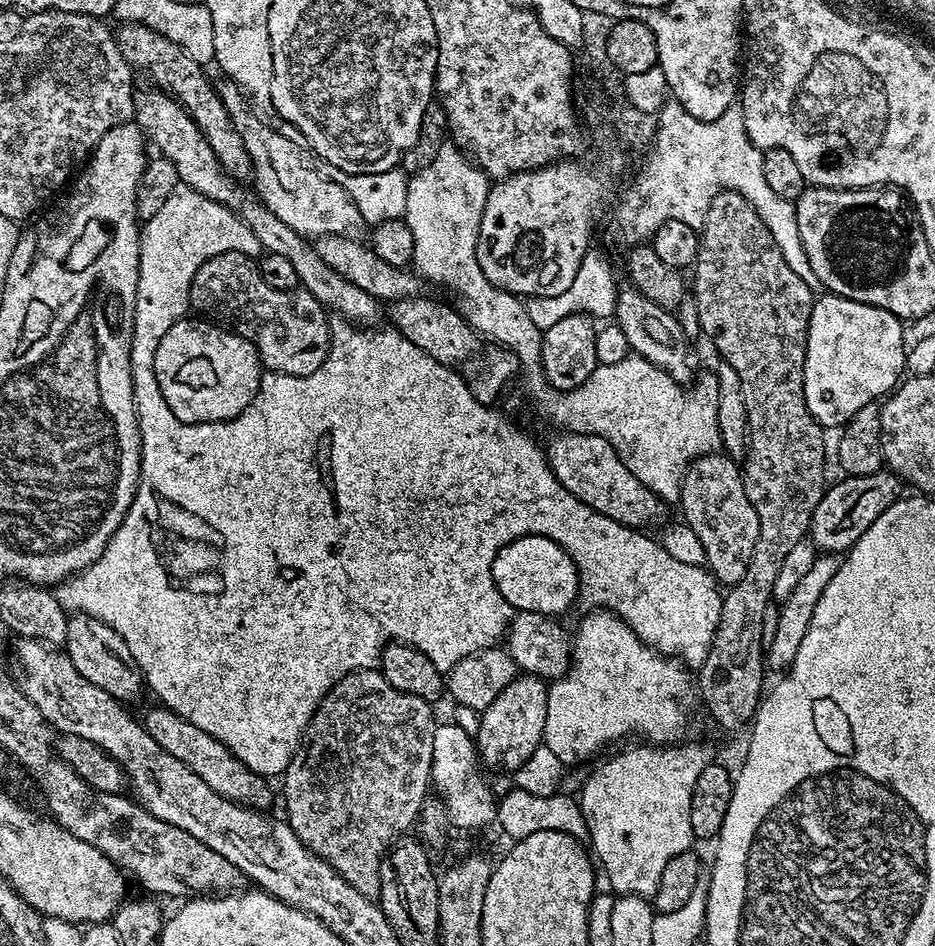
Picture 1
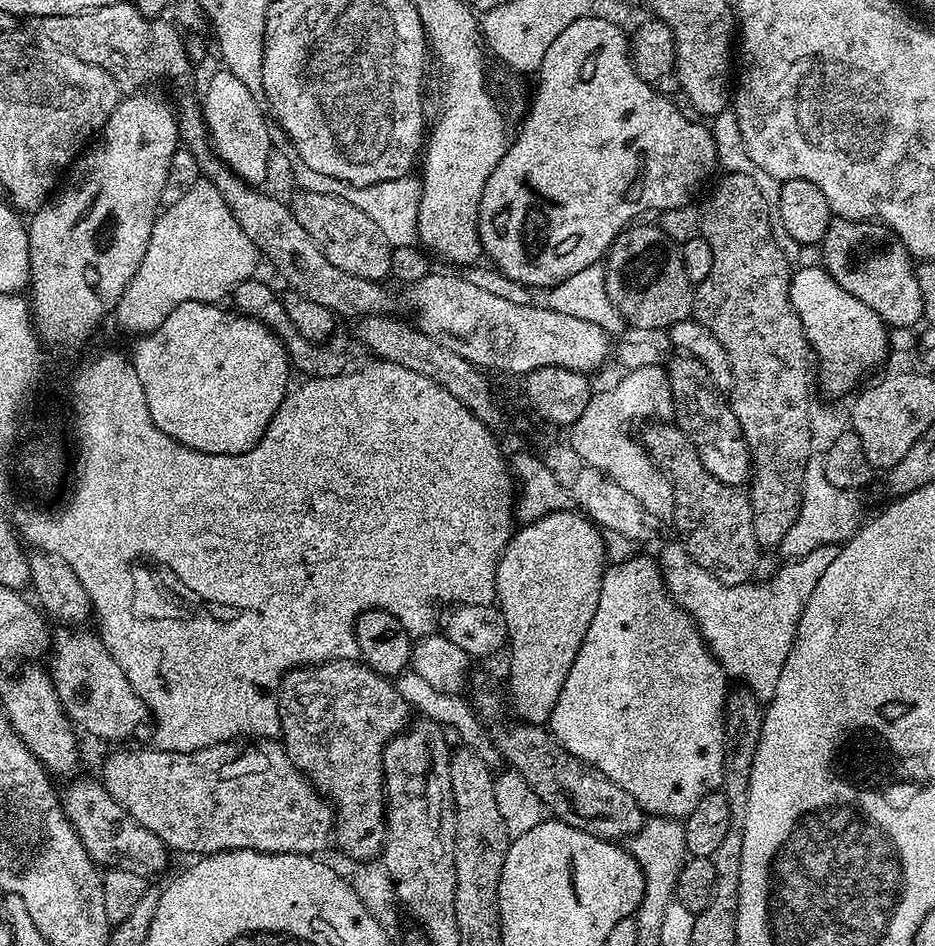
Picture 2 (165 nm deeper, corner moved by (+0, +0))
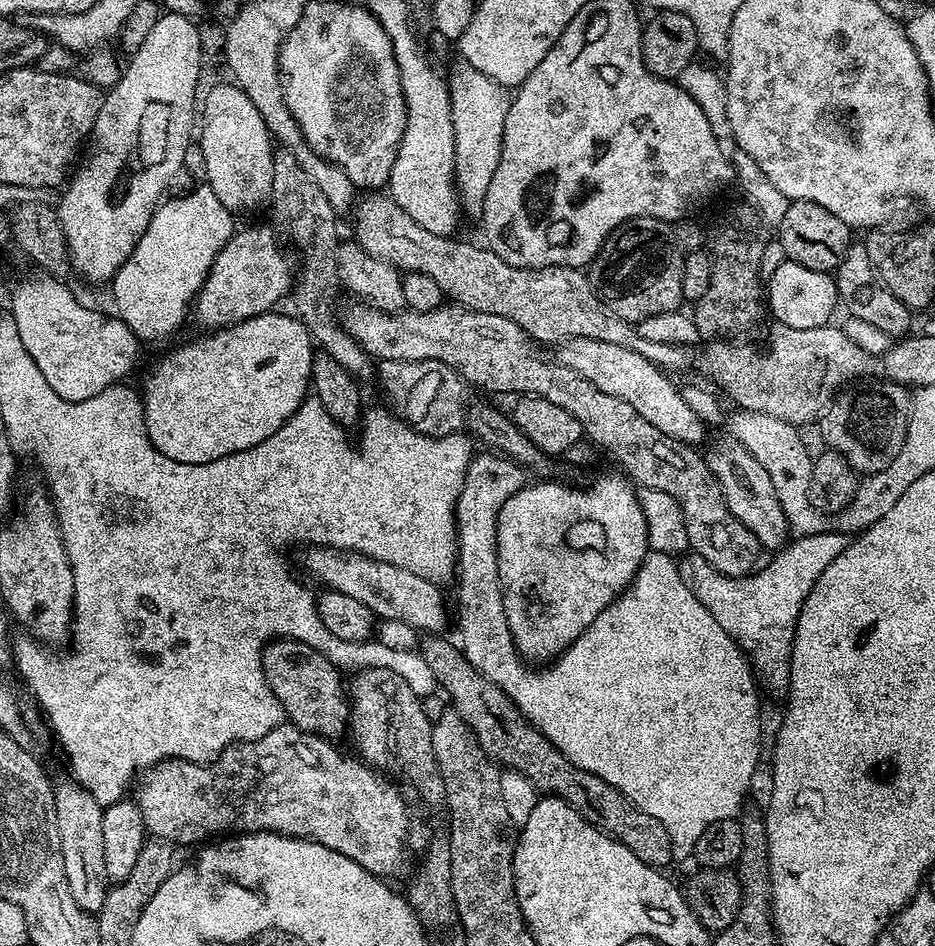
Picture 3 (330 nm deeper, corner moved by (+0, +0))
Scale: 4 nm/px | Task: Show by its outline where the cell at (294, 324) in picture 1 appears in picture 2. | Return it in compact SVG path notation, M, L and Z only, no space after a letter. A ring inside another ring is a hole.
M260 278L244 280L236 285L230 293L230 300L236 303L233 304L235 311L239 312L241 316L248 316L252 320L264 324L265 327L271 330L283 344L289 361L291 361L295 367L297 364L297 366L305 372L303 374L305 377L340 376L343 372L349 371L357 362L365 359L365 349L361 347L351 335L348 337L336 334L325 340L322 344L312 344L302 334L298 334L298 330L290 322L288 309L285 308L283 299L281 299L279 295L276 297L275 294L260 281Z

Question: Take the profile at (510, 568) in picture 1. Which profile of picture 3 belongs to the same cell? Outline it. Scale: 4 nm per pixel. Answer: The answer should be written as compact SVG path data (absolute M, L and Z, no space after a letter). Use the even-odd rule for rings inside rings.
M616 472L598 477L589 488L529 483L518 494L506 498L506 506L498 514L496 553L506 632L525 661L551 662L565 652L590 622L624 593L650 551L646 518L637 491L627 475Z

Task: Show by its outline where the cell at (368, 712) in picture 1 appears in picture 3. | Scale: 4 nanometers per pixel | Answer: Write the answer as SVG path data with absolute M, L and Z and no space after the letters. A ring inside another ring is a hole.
M283 638L278 640L273 640L264 645L264 651L261 652L260 658L262 660L262 670L264 671L264 677L268 683L268 689L271 690L272 694L278 698L278 702L281 703L281 706L284 711L285 717L291 723L295 724L297 728L301 728L304 732L313 732L315 736L325 737L333 742L339 741L339 736L349 731L350 728L350 703L349 697L346 695L346 684L343 680L340 681L340 676L342 676L341 669L337 668L335 664L331 664L327 658L323 657L318 650L311 649L310 646L306 646L302 642L297 640L285 640Z

